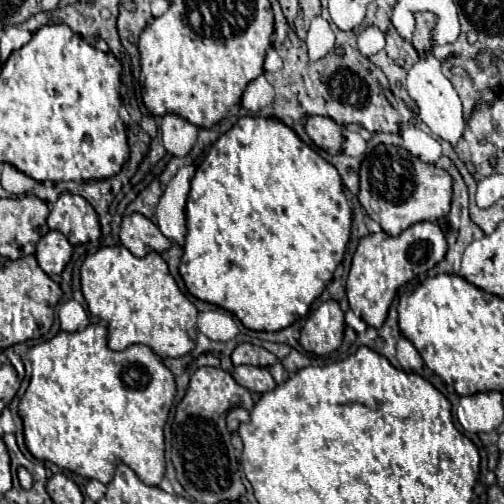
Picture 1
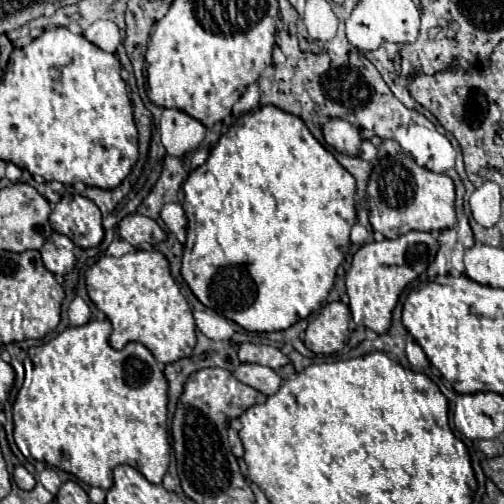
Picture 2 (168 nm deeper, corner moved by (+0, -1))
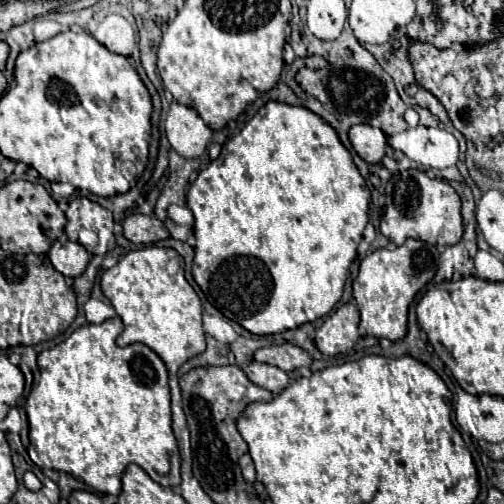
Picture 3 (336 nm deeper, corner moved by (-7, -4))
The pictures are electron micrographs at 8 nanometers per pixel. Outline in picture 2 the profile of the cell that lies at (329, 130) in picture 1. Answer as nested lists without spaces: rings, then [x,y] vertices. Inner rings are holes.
[[[332,118],[326,120],[322,124],[322,134],[328,146],[332,146],[336,152],[348,154],[348,156],[356,156],[360,150],[360,130],[352,124],[348,124],[346,120],[340,118]]]

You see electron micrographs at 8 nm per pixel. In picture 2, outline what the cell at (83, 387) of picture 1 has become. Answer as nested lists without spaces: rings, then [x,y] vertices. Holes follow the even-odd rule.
[[[90,320],[84,326],[76,326],[76,328],[66,328],[64,332],[60,332],[56,338],[52,338],[50,342],[42,344],[42,346],[32,346],[28,350],[27,357],[33,364],[32,381],[28,389],[22,388],[16,396],[16,402],[13,405],[13,422],[14,422],[14,439],[21,453],[28,460],[36,460],[46,462],[54,468],[60,468],[64,472],[74,474],[78,480],[82,480],[88,486],[98,486],[108,490],[113,485],[112,470],[120,464],[128,464],[132,468],[136,468],[140,474],[144,474],[144,478],[152,484],[160,484],[162,476],[168,470],[168,462],[170,462],[170,444],[168,444],[168,434],[166,434],[166,420],[168,420],[168,382],[164,378],[164,372],[160,370],[156,358],[152,356],[152,352],[142,346],[140,342],[130,342],[126,348],[122,350],[114,350],[108,344],[108,336],[112,332],[112,326],[108,320]]]

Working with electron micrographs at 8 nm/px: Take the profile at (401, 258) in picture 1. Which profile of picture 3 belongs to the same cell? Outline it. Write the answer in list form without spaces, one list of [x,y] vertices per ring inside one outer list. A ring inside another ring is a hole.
[[[407,239],[395,249],[377,249],[361,261],[359,275],[353,281],[353,297],[361,311],[359,327],[373,337],[385,337],[391,341],[407,335],[407,313],[415,295],[433,279],[437,271],[439,253],[435,245],[425,241]]]

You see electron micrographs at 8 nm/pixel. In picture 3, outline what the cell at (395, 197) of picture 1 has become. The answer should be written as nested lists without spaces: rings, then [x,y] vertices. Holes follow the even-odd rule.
[[[417,169],[397,173],[385,187],[381,233],[395,245],[403,245],[405,239],[419,239],[431,245],[455,245],[463,237],[461,199],[443,179],[429,179]]]

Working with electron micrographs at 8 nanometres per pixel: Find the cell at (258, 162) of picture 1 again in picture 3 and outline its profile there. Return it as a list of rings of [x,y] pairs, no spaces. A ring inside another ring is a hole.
[[[269,101],[255,113],[255,117],[241,129],[239,135],[231,137],[223,145],[221,155],[215,161],[211,161],[209,167],[203,169],[189,187],[187,205],[195,215],[193,233],[197,239],[195,261],[193,261],[193,279],[201,287],[201,291],[205,293],[205,297],[209,299],[209,303],[213,307],[217,307],[227,319],[243,325],[247,331],[251,331],[255,335],[283,333],[283,331],[295,329],[303,323],[317,321],[317,319],[325,317],[343,295],[349,265],[357,257],[357,245],[363,237],[365,225],[369,223],[369,199],[371,199],[371,193],[369,193],[367,183],[361,177],[357,165],[353,163],[353,155],[339,141],[337,131],[323,117],[315,115],[313,111],[307,111],[307,107]]]

